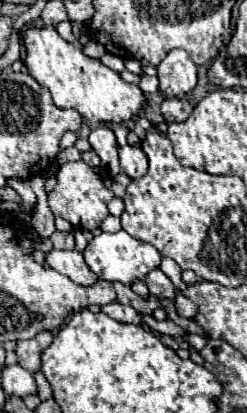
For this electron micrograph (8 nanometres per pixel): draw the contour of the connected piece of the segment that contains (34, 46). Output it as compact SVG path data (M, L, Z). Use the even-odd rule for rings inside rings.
M28 26L24 32L26 58L24 64L38 84L46 86L52 100L62 110L78 110L82 118L90 122L126 122L138 114L146 102L142 90L124 82L118 72L104 66L100 60L92 60L82 54L82 48L66 42L58 36L56 28Z

